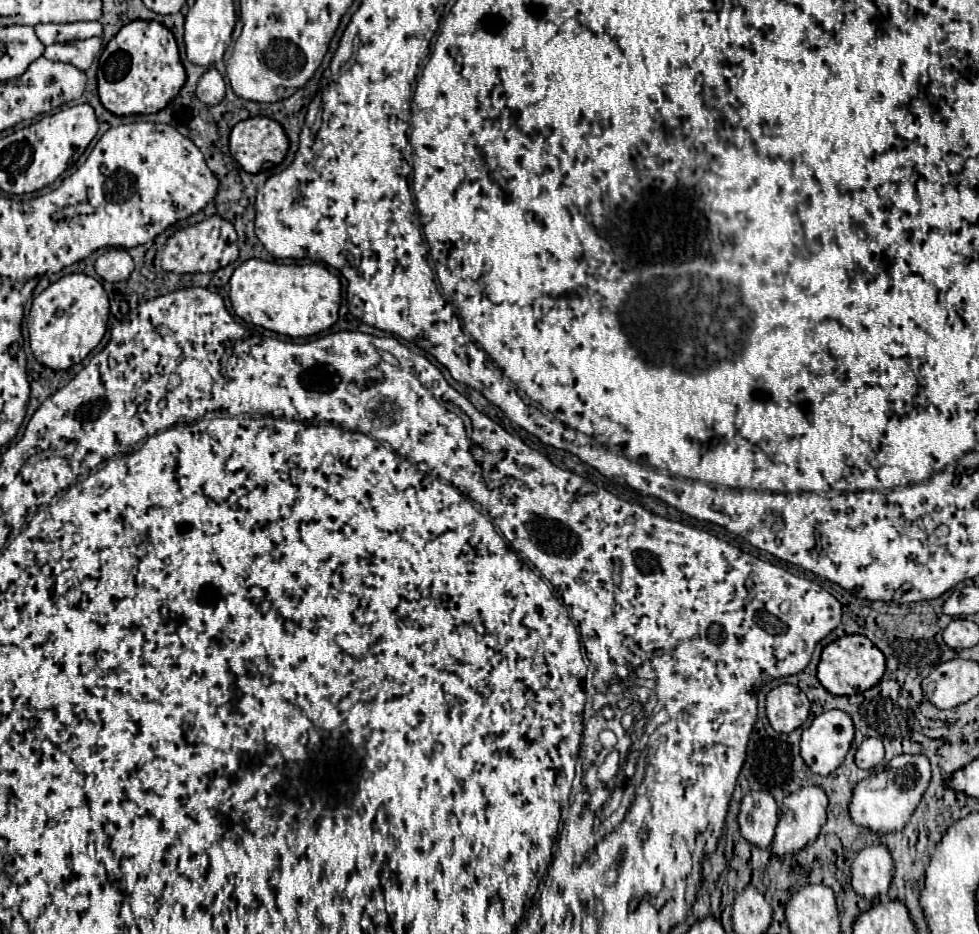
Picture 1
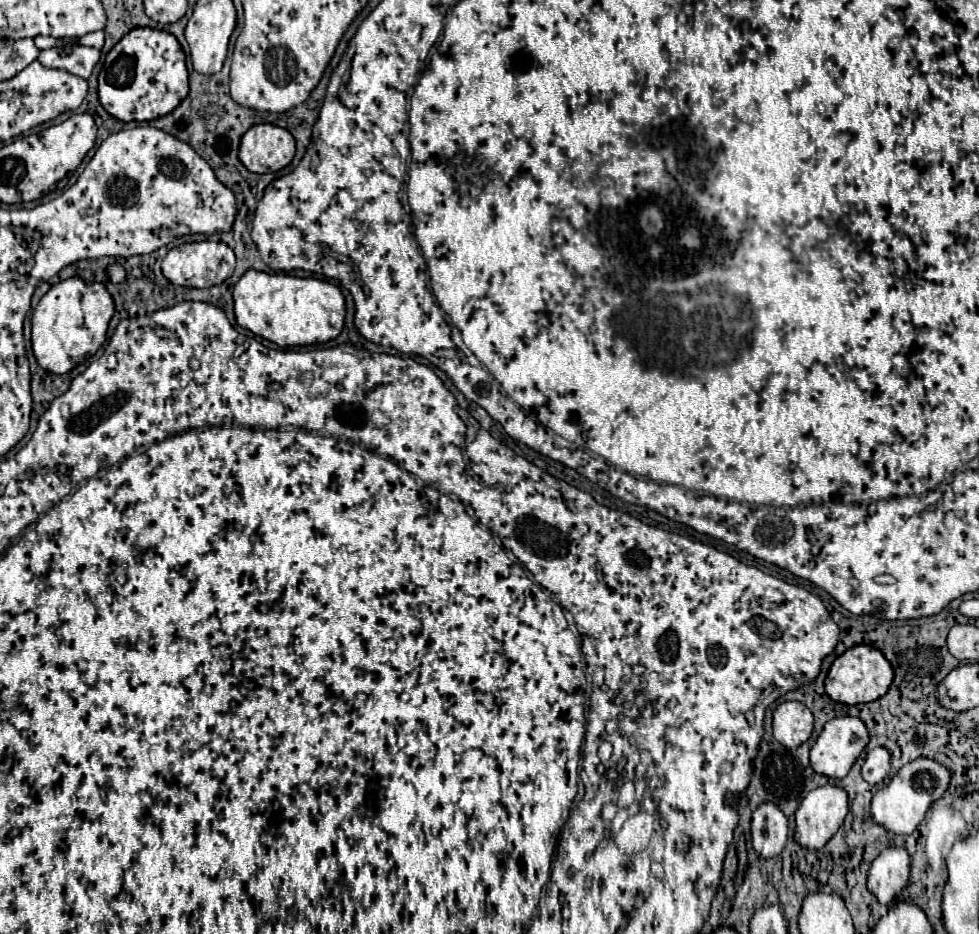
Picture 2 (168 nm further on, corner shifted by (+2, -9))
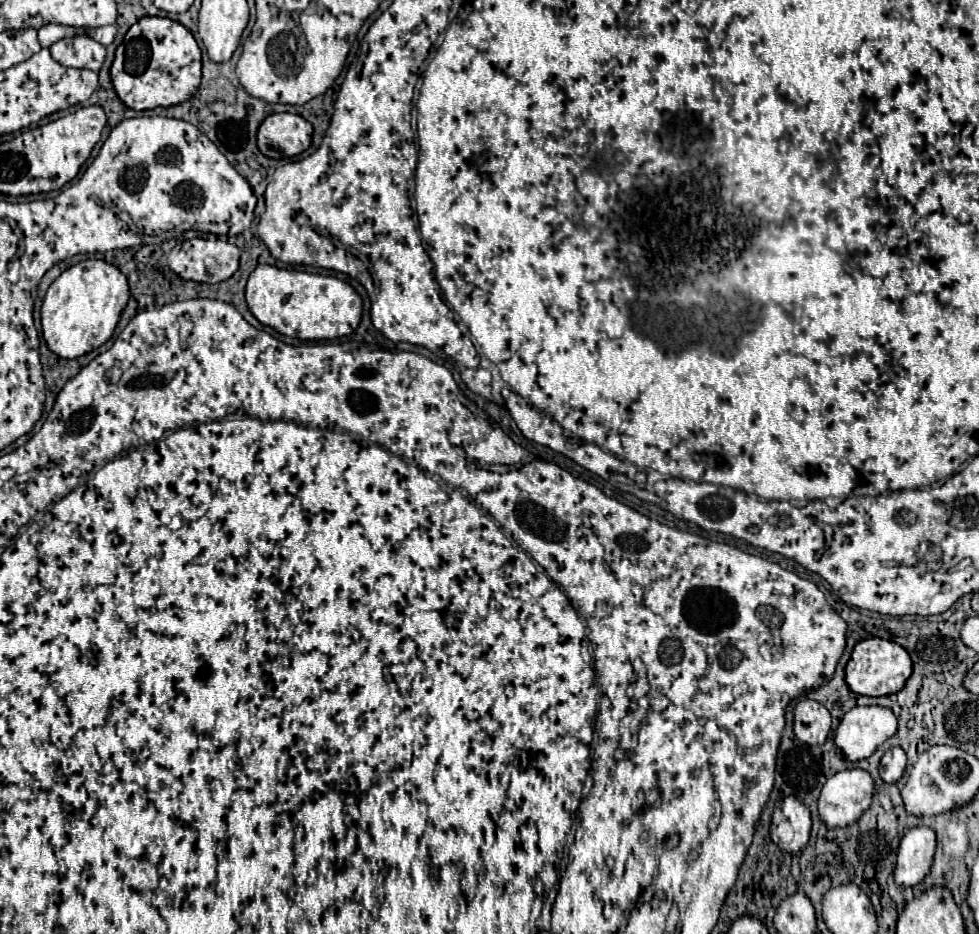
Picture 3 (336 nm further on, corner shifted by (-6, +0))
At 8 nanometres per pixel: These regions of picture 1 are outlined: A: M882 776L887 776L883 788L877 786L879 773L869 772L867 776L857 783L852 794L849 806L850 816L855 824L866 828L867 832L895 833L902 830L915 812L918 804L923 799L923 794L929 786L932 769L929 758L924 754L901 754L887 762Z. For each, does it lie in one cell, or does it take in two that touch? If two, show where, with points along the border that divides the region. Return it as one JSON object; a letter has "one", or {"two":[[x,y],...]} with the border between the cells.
{"A":"one"}

